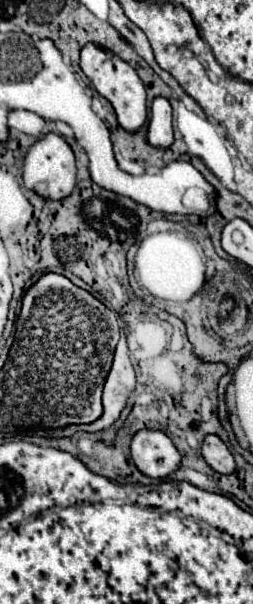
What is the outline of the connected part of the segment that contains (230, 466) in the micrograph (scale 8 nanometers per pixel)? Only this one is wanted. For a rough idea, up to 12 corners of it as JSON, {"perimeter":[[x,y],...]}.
{"perimeter":[[218,435],[202,445],[204,461],[222,475],[234,473],[234,457]]}

